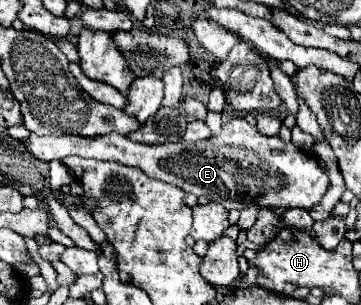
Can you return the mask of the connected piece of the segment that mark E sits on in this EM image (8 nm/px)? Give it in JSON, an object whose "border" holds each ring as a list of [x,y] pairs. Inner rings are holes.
{"border":[[[244,121],[226,123],[218,137],[210,137],[202,143],[168,141],[162,145],[144,145],[128,141],[128,137],[118,133],[108,133],[104,137],[38,137],[32,133],[24,145],[36,159],[46,163],[68,155],[80,155],[86,159],[118,161],[122,165],[140,167],[148,177],[172,183],[214,203],[222,203],[228,211],[244,209],[248,205],[312,209],[322,201],[330,187],[330,179],[314,153],[284,143],[280,137],[266,137]]]}

